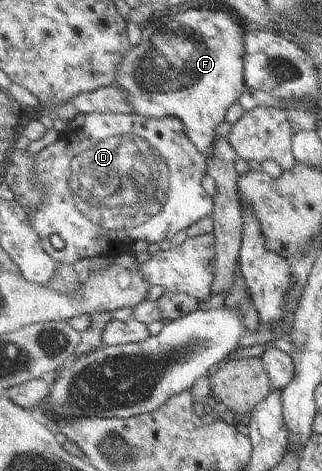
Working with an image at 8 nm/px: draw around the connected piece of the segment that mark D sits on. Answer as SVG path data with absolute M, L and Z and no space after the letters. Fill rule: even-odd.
M91 113L84 115L85 119L81 126L72 128L71 131L64 131L58 140L33 156L35 171L33 172L33 180L36 185L43 189L43 201L37 205L31 214L33 219L31 225L38 237L42 240L42 247L58 264L73 265L78 260L84 260L92 257L118 257L123 253L130 251L130 247L138 240L146 243L159 243L162 240L171 239L190 228L192 224L200 222L202 218L206 218L208 214L214 211L213 198L208 196L208 192L202 186L202 178L207 175L207 159L196 149L196 146L186 136L180 120L163 117L160 119L148 119L144 116L133 115L132 113ZM57 234L65 243L61 250L56 250L50 242L50 236Z

